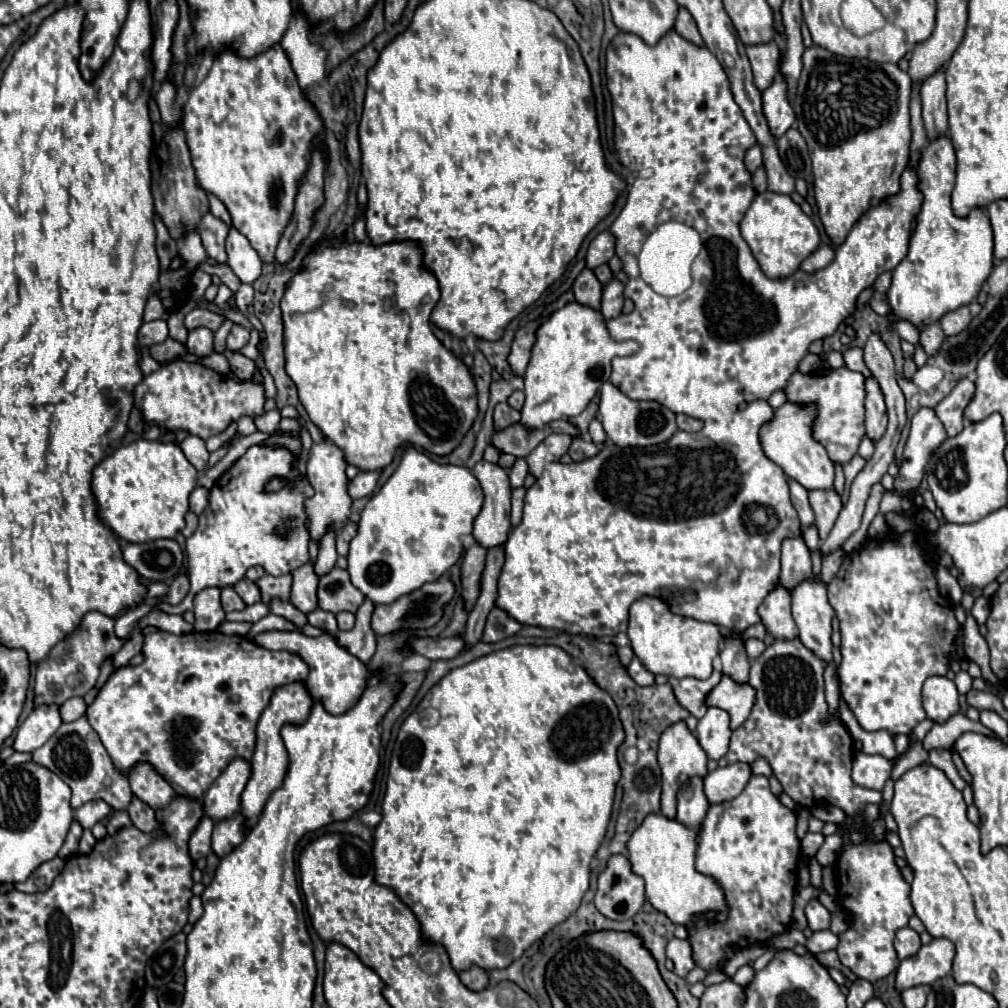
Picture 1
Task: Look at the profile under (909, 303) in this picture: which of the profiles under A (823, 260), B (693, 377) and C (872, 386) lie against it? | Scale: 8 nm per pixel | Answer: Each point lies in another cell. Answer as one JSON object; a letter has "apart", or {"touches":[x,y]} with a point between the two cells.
{"A":"apart","B":{"touches":[915,219]},"C":"apart"}

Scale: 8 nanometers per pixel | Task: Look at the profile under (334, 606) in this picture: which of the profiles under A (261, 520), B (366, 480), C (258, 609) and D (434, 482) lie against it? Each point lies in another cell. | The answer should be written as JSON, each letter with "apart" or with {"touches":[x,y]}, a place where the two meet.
{"A":"apart","B":"apart","C":"apart","D":{"touches":[354,585]}}

